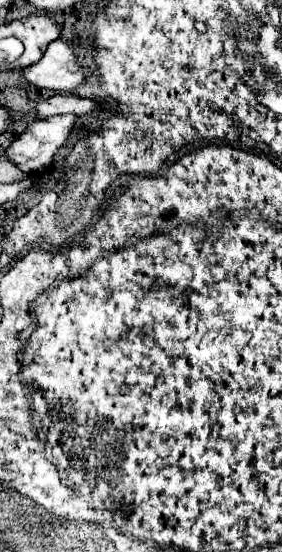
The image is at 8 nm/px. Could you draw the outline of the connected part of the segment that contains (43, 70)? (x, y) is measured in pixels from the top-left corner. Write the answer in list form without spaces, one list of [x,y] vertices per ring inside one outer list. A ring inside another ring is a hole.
[[[64,39],[52,41],[44,57],[24,69],[24,77],[38,89],[56,93],[70,93],[84,83],[82,65],[74,49]]]

